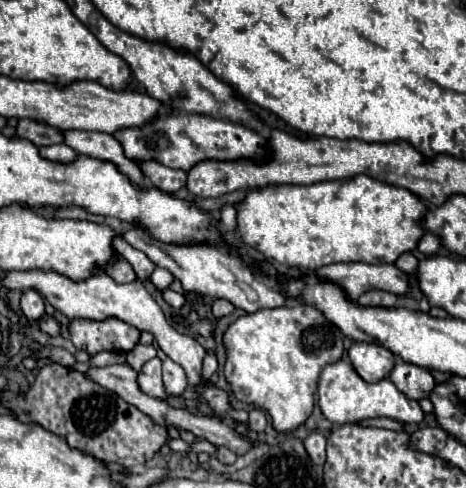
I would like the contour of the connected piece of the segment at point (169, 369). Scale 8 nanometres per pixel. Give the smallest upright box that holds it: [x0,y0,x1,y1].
[164,363,186,395]

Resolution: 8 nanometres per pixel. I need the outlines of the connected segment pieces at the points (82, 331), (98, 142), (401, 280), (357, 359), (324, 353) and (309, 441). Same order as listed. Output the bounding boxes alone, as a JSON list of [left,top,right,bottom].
[[70,319,140,357],[64,131,144,185],[314,263,410,301],[348,343,396,383],[224,303,344,433],[304,431,326,465]]

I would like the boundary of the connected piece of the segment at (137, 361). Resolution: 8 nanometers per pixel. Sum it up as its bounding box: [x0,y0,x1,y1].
[128,343,156,371]

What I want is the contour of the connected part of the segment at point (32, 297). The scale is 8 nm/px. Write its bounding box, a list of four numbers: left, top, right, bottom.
[20,289,44,321]

